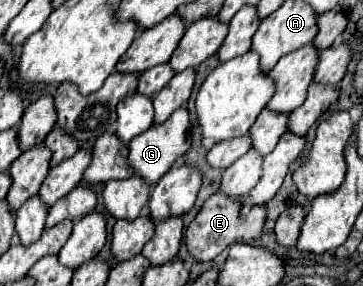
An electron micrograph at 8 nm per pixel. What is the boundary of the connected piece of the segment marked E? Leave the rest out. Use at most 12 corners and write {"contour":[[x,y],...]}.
{"contour":[[212,193],[186,229],[186,247],[212,261],[264,231],[262,205],[244,197]]}

